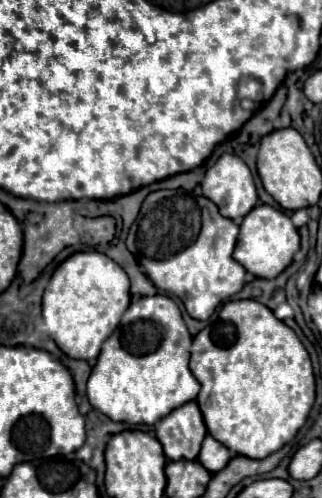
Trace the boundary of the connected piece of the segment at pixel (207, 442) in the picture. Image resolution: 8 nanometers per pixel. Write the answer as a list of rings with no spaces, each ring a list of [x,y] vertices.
[[[206,435],[204,437],[204,443],[202,443],[202,449],[200,449],[200,455],[198,455],[198,461],[212,473],[218,473],[220,469],[224,469],[228,465],[228,461],[232,459],[230,451],[218,443],[216,439],[212,439],[212,435]]]

